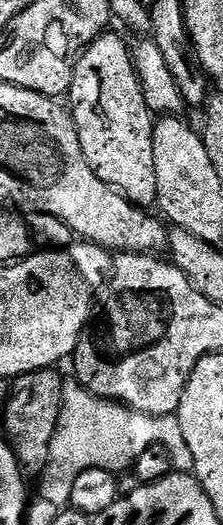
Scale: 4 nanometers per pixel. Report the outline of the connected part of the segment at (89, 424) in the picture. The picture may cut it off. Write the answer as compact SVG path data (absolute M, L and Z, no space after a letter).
M66 384L55 439L51 439L49 462L39 474L39 496L47 499L47 503L55 503L59 507L68 506L71 487L75 487L75 479L79 479L83 471L132 470L139 455L143 455L143 451L152 445L167 446L173 455L176 472L189 473L192 470L193 456L187 447L187 439L183 439L183 427L179 427L176 416L152 417L149 413L140 413L117 401L108 401L88 393L79 384Z

